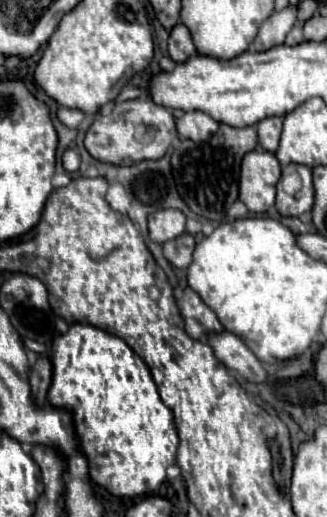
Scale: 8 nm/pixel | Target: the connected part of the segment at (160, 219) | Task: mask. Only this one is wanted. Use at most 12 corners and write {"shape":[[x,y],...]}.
{"shape":[[158,210],[148,218],[150,238],[166,242],[186,230],[180,210]]}

